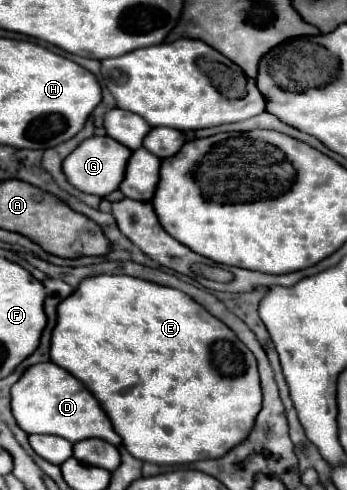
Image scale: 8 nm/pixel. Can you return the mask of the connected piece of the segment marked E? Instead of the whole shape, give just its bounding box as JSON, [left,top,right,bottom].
[51,274,261,464]

